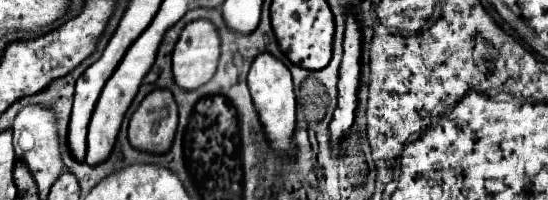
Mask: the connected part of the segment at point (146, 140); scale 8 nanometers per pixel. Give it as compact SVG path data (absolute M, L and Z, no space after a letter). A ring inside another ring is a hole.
M153 90L129 122L129 142L135 150L165 154L177 130L177 104L167 90Z

